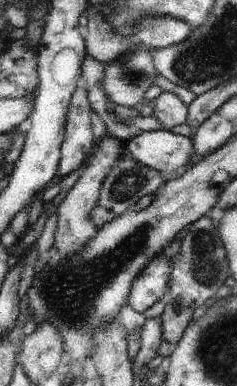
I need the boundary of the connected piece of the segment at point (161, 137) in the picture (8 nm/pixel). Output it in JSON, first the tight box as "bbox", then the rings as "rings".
{"bbox":[125,129,195,174],"rings":[[[165,129],[143,132],[125,147],[130,157],[162,174],[178,171],[191,164],[195,154],[192,139]]]}

